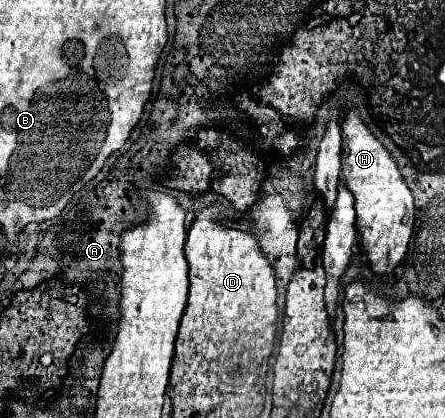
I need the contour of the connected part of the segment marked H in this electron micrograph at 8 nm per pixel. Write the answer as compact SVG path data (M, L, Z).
M349 109L341 125L345 135L341 149L341 177L347 181L355 197L357 229L369 257L369 265L377 275L389 275L407 251L407 243L415 223L413 195L397 167L391 151L369 131L357 109Z

